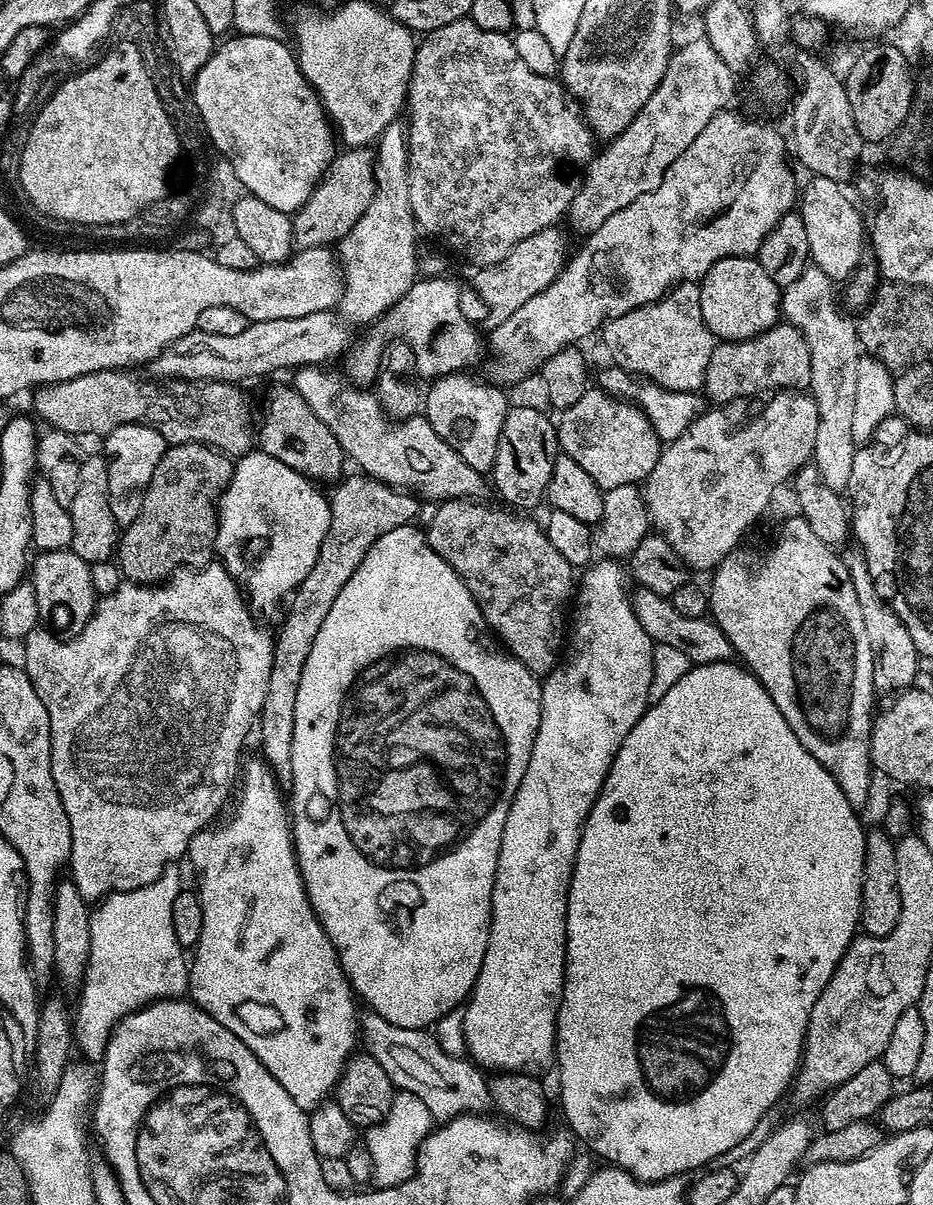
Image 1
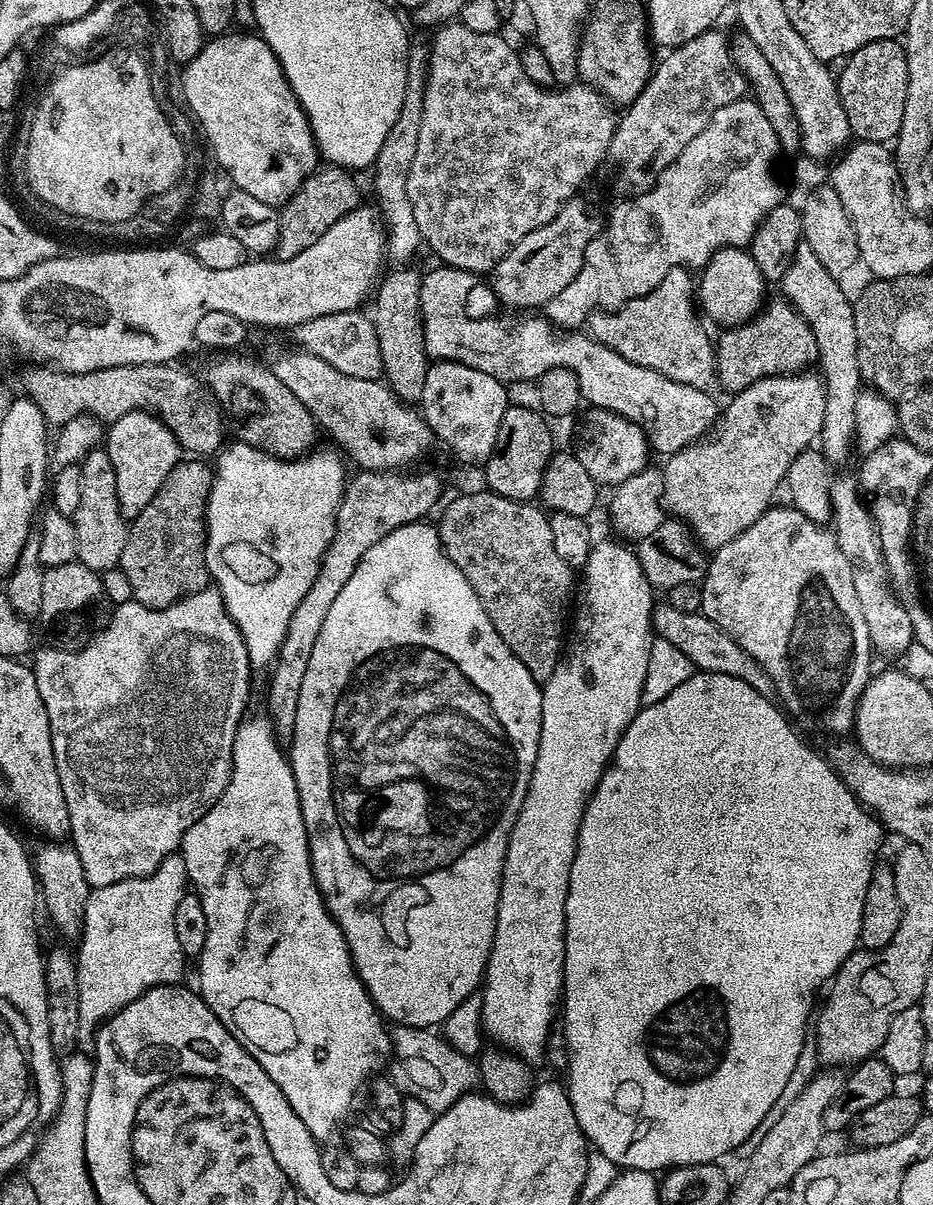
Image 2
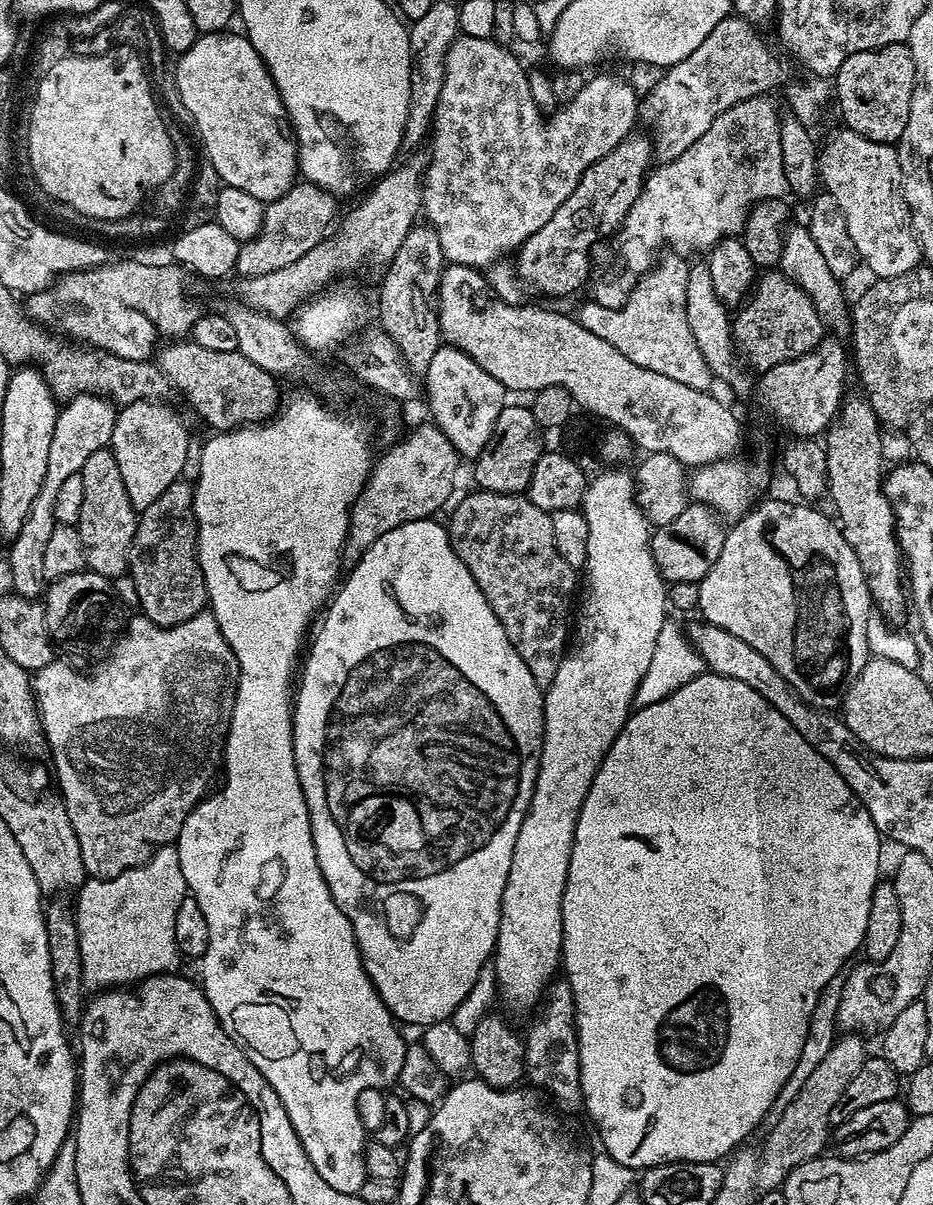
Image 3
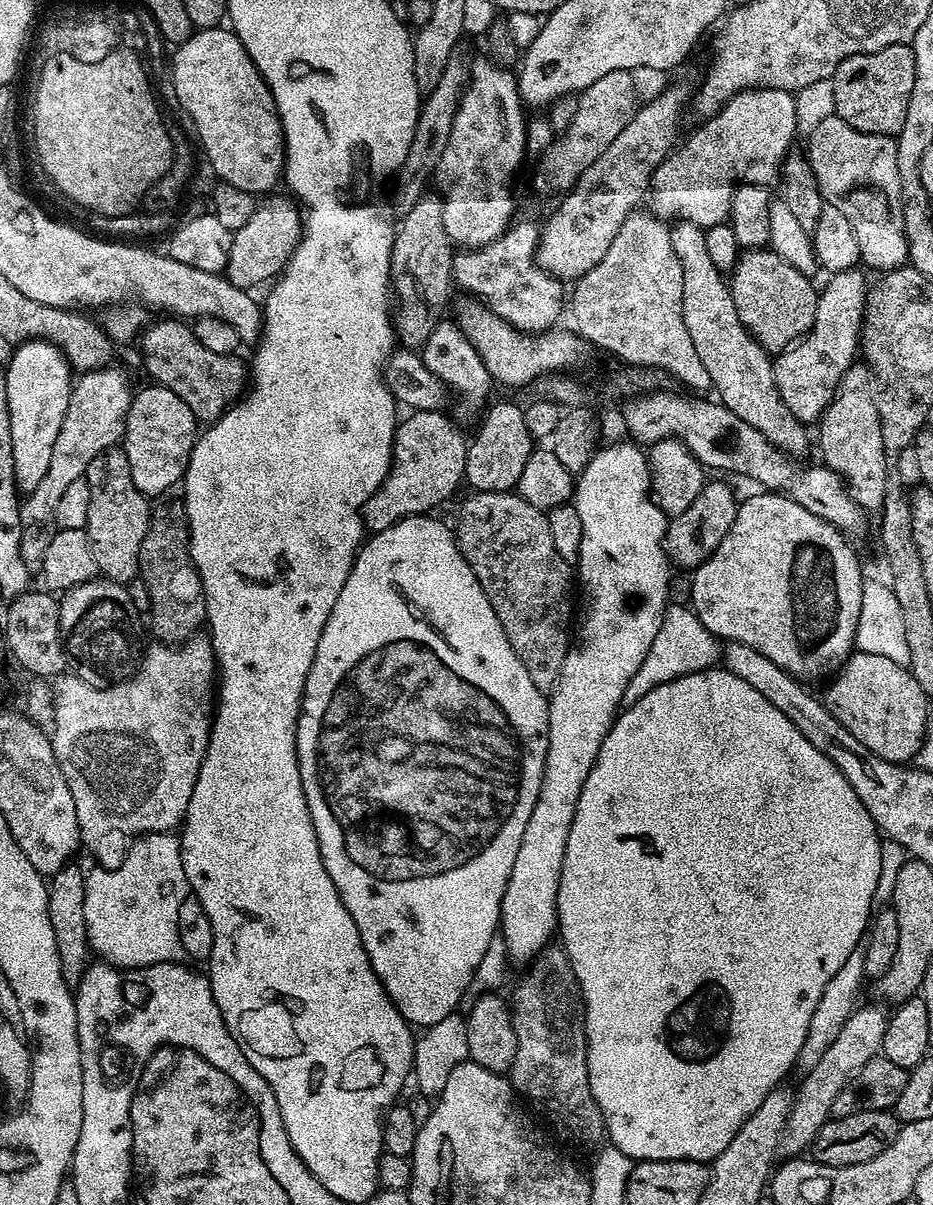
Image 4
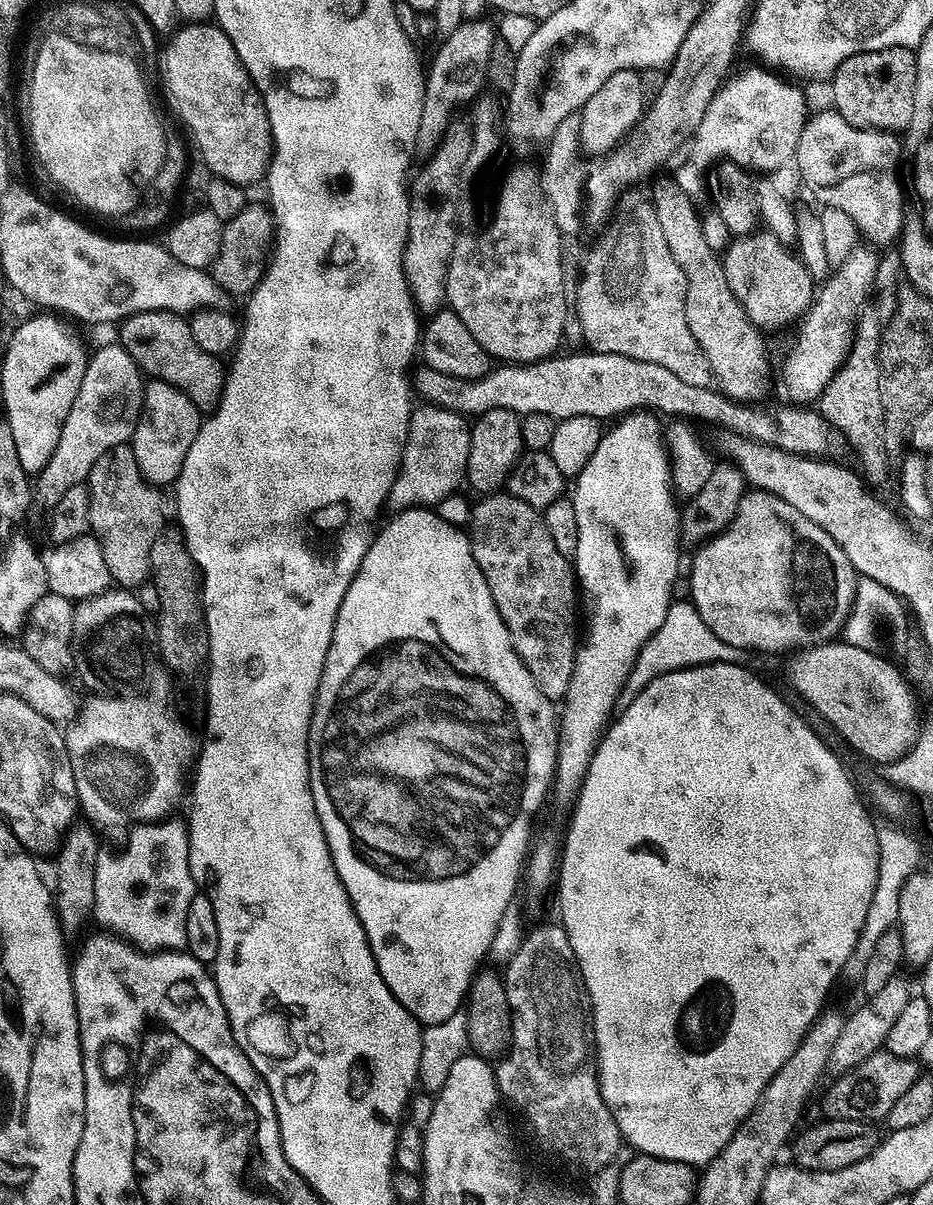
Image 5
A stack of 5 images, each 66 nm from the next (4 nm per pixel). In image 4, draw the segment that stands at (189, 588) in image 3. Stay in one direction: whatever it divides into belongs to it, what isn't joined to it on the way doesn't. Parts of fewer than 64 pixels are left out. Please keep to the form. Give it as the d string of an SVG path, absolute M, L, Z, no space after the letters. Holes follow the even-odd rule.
M176 502L176 504L164 504L160 509L157 507L155 511L153 511L152 521L146 530L146 538L142 538L142 550L140 551L140 574L138 578L146 584L146 590L149 591L150 602L152 603L150 618L152 618L152 628L156 631L155 639L159 641L159 643L167 644L169 646L179 646L183 644L185 640L191 640L193 636L197 635L197 633L205 627L208 607L204 601L204 583L198 574L195 562L192 561L192 551L188 549L188 515L184 513L183 503Z

